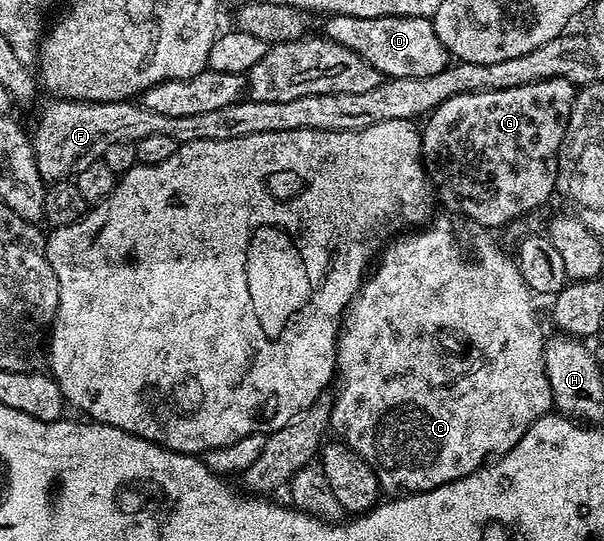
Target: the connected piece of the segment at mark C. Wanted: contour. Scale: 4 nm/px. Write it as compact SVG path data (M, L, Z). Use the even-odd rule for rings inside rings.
M446 214L440 216L431 219L421 230L415 231L418 232L415 236L410 236L407 240L398 240L387 248L385 245L376 267L367 275L362 289L355 294L354 301L346 309L344 327L338 337L336 372L340 380L342 376L342 385L336 389L330 428L333 434L335 432L338 435L335 437L341 443L356 450L356 454L360 454L360 458L364 458L364 462L372 466L383 493L386 494L431 492L434 488L471 476L495 454L512 451L516 442L524 438L526 431L554 408L552 386L548 382L546 363L542 357L544 335L542 336L542 328L538 325L538 316L534 313L536 300L526 287L517 263L511 257L509 260L496 245L486 244L479 250L478 265L473 268L468 261L462 260L458 240L450 229L451 217Z

